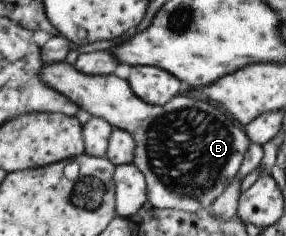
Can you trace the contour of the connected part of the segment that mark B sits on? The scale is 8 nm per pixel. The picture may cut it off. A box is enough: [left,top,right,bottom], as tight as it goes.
[40,61,250,213]

